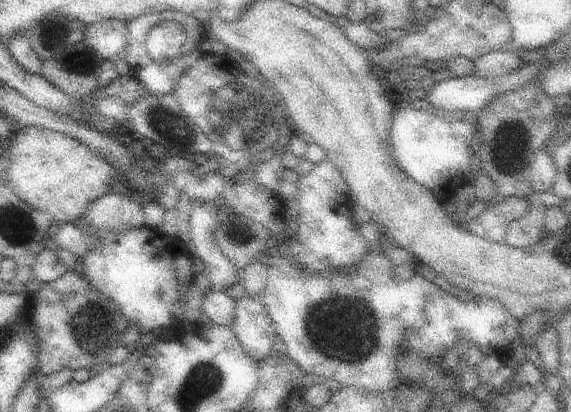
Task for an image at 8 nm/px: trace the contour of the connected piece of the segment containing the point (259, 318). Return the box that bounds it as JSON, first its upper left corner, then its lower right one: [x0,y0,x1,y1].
[230,294,276,364]

